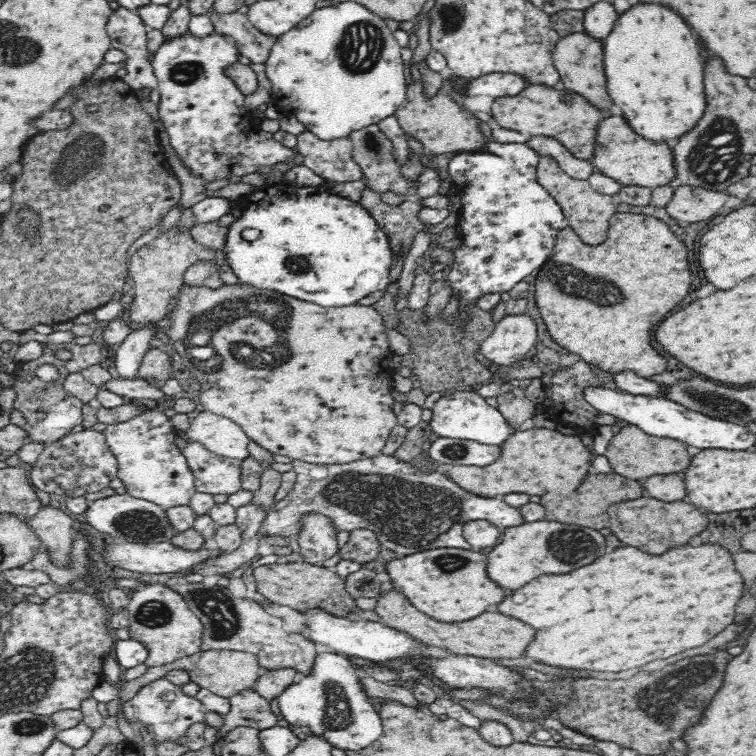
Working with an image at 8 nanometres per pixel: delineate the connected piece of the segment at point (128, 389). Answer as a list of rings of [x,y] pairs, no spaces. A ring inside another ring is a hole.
[[[113,374],[111,380],[104,385],[98,386],[99,389],[104,389],[117,394],[121,397],[127,397],[137,400],[163,400],[167,397],[158,387],[152,387],[149,380],[138,378],[136,380],[126,380],[117,377]]]

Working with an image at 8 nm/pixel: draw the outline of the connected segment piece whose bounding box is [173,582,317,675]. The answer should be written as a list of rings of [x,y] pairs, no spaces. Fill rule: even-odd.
[[[186,582],[173,588],[184,597],[190,610],[201,620],[200,650],[249,652],[258,657],[264,670],[294,669],[301,675],[313,674],[317,655],[314,642],[302,634],[286,632],[282,618],[270,615],[258,601],[253,601],[246,595],[235,596],[229,588],[206,586],[204,582]]]

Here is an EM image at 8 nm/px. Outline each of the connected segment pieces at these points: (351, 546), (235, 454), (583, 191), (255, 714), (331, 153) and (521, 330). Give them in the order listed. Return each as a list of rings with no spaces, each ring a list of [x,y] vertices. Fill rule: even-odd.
[[[356,529],[349,534],[348,542],[337,551],[341,559],[364,564],[378,558],[382,546],[377,536],[369,530]]]
[[[208,411],[197,413],[184,431],[190,442],[198,442],[210,452],[245,461],[250,458],[248,436],[234,421]]]
[[[541,156],[536,168],[536,180],[556,199],[563,210],[566,226],[574,229],[582,242],[596,246],[607,238],[608,220],[616,213],[616,198],[600,195],[587,180],[568,176],[551,156]]]
[[[246,689],[230,698],[231,709],[222,716],[218,736],[223,736],[237,726],[257,728],[259,731],[276,726],[280,720],[272,713],[270,702],[254,689]]]
[[[310,131],[297,136],[297,152],[304,156],[303,164],[324,179],[324,184],[335,182],[354,182],[363,178],[362,169],[352,161],[353,144],[349,138],[331,141],[320,140]]]
[[[509,314],[495,324],[492,335],[479,346],[479,352],[490,363],[508,368],[516,362],[522,362],[538,340],[538,330],[530,316]]]

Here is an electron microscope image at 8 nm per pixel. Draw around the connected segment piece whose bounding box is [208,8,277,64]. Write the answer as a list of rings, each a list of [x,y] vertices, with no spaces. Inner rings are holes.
[[[212,8],[208,14],[211,15],[215,32],[230,37],[239,54],[254,64],[265,64],[272,45],[277,41],[276,37],[268,36],[252,26],[247,15],[238,12],[220,15],[214,13]]]

